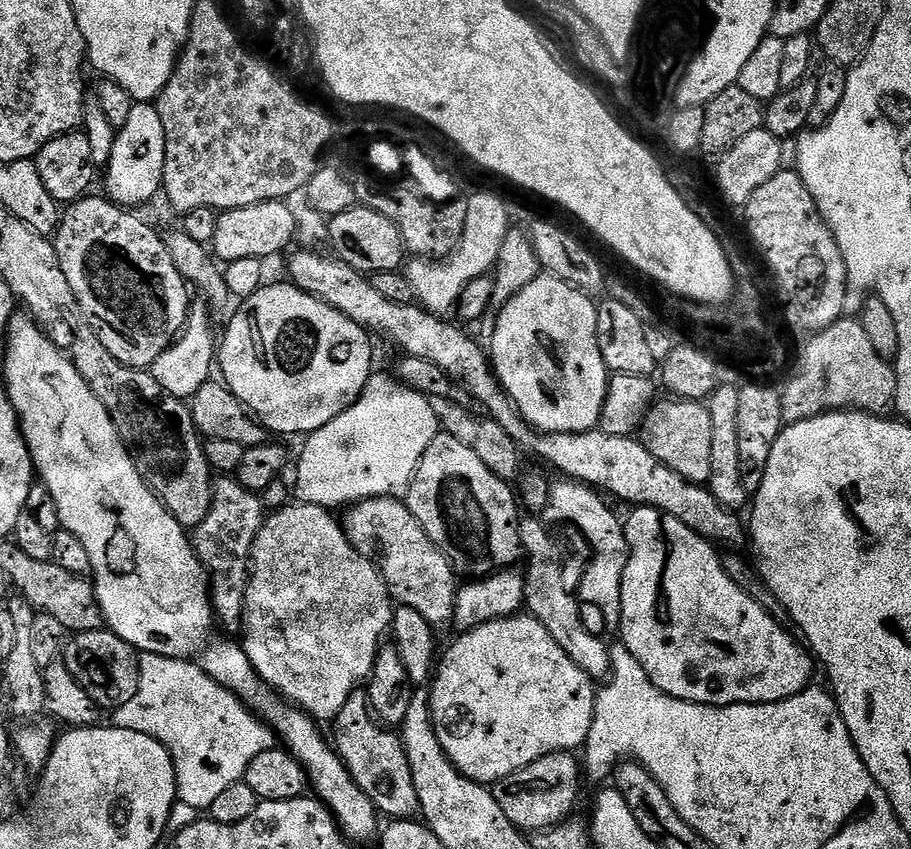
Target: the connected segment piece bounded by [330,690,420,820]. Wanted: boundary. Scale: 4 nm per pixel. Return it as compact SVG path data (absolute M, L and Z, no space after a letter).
M357 690L342 706L331 728L330 740L337 756L377 813L392 820L413 819L419 813L420 799L418 790L414 790L414 774L410 774L410 758L406 758L403 739L376 719L363 691Z

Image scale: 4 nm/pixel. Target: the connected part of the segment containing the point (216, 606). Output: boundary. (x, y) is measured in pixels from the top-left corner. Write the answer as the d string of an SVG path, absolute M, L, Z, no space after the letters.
M220 476L212 485L210 514L191 533L192 549L208 573L212 611L225 633L236 634L244 623L244 603L252 566L252 547L266 519L266 507L257 493L246 490L232 476Z

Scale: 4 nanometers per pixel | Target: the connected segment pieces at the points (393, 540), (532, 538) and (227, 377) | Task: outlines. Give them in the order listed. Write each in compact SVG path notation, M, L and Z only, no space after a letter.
M390 496L370 498L369 500L359 500L357 504L351 505L344 514L342 523L344 532L348 535L348 541L369 562L376 565L386 582L393 601L410 610L418 610L418 614L422 614L422 618L426 618L426 622L430 625L451 625L454 606L456 605L458 577L452 571L452 563L444 557L442 550L438 550L438 546L434 542L430 542L426 530L422 530L422 526L418 522L418 518L414 518L414 514L410 514L407 503L403 499Z
M524 518L520 522L520 542L523 555L528 556L528 568L524 573L524 602L527 611L546 630L550 630L550 638L574 658L574 662L593 681L600 682L609 675L614 663L613 657L608 657L608 648L601 637L590 634L586 626L582 626L580 617L581 601L578 599L578 590L575 585L568 586L564 574L564 566L568 565L568 550L560 540L555 540L547 532L545 521L540 518Z
M291 282L283 283L269 283L239 305L240 309L233 314L228 329L225 332L223 329L218 344L218 372L228 389L269 433L311 434L326 426L326 422L338 418L338 414L360 397L374 374L372 344L368 341L369 333L346 318L346 314L306 294Z

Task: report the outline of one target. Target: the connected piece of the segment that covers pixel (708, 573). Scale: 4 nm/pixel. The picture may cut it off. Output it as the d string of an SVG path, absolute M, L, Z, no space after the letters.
M636 506L629 512L632 513L626 516L624 525L624 533L628 539L628 561L626 562L626 570L622 574L622 614L620 615L618 635L624 639L624 648L632 655L629 657L635 663L640 664L642 670L646 670L650 682L654 682L654 686L658 686L658 690L662 690L666 695L679 700L688 700L691 704L709 704L715 708L725 708L731 704L773 704L774 702L782 702L786 698L797 696L799 692L809 687L808 675L812 672L812 664L814 665L809 649L799 639L796 641L787 632L786 629L788 628L783 623L768 614L758 602L754 602L749 594L744 594L730 580L723 572L723 566L720 564L721 557L718 555L717 549L709 541L694 530L690 530L690 526L678 522L678 518L666 516L663 512L653 508Z

